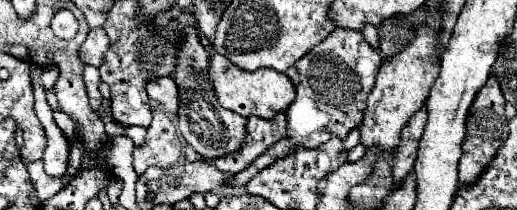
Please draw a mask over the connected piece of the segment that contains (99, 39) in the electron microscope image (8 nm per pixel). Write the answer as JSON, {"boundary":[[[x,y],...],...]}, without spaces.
{"boundary":[[[99,27],[97,31],[89,33],[85,43],[79,47],[79,59],[85,63],[85,65],[93,65],[93,67],[99,67],[101,65],[101,59],[103,59],[103,53],[109,49],[109,37],[105,35],[105,31]]]}

